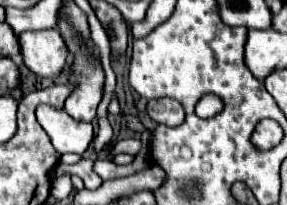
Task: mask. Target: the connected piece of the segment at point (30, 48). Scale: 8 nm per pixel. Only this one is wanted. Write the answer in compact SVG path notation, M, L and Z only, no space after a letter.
M41 30L41 32L23 32L19 34L21 54L25 58L25 66L41 78L53 78L61 74L67 64L67 44L57 30Z

